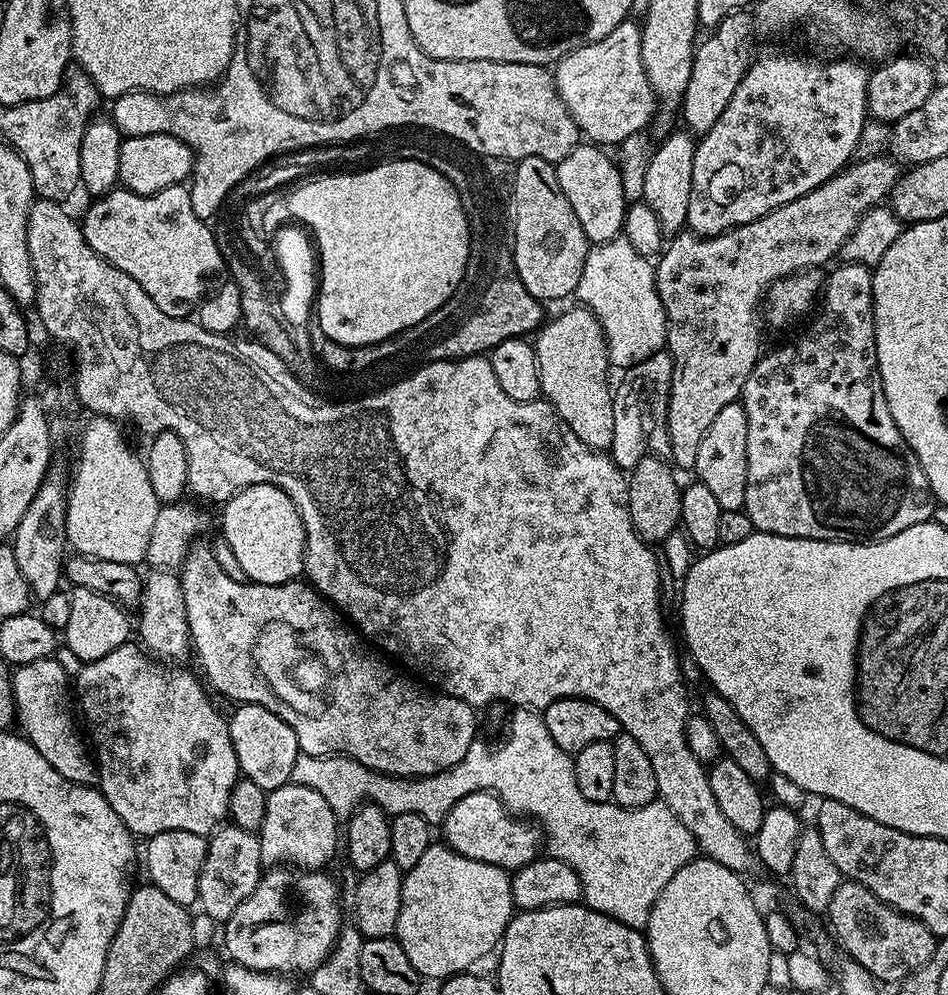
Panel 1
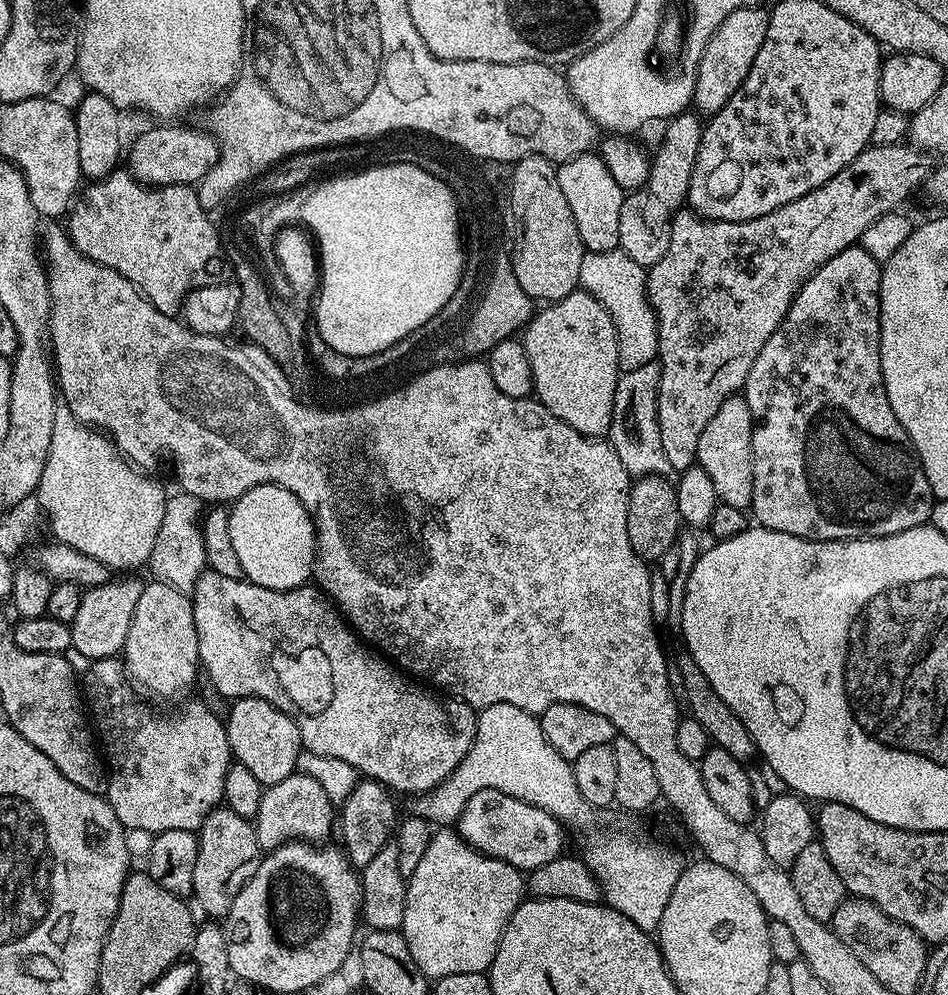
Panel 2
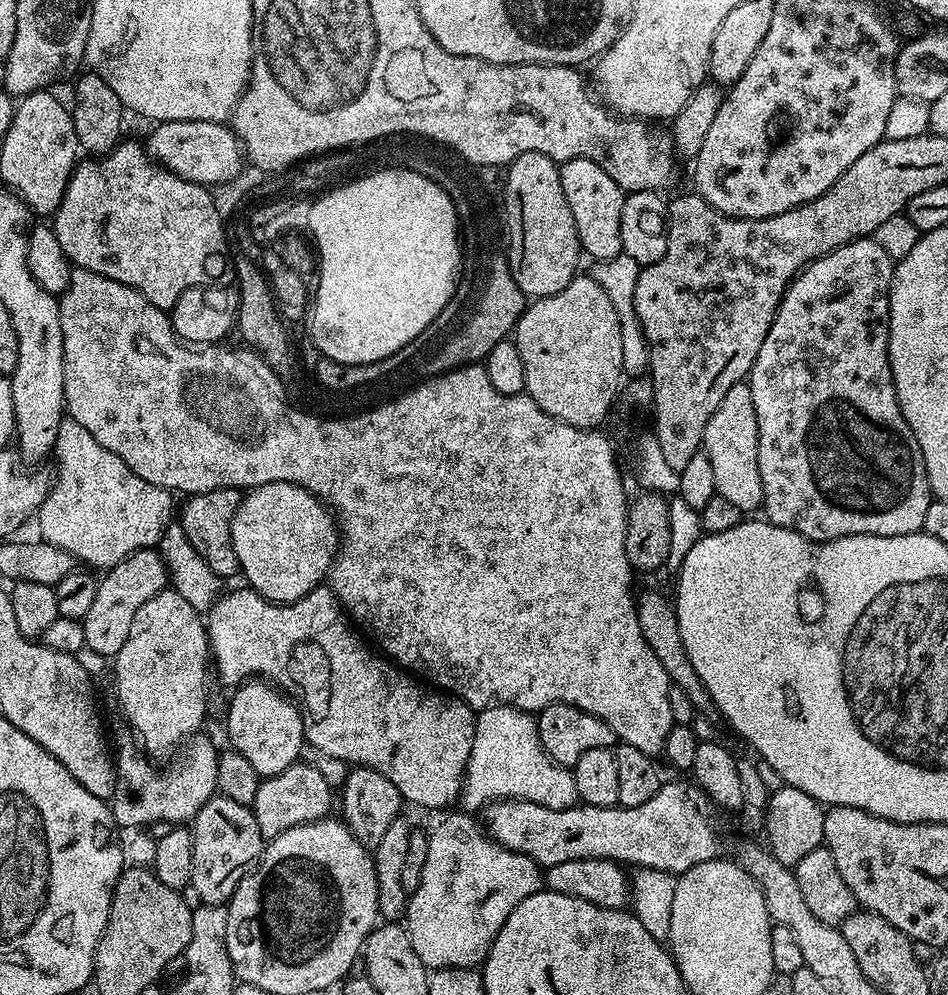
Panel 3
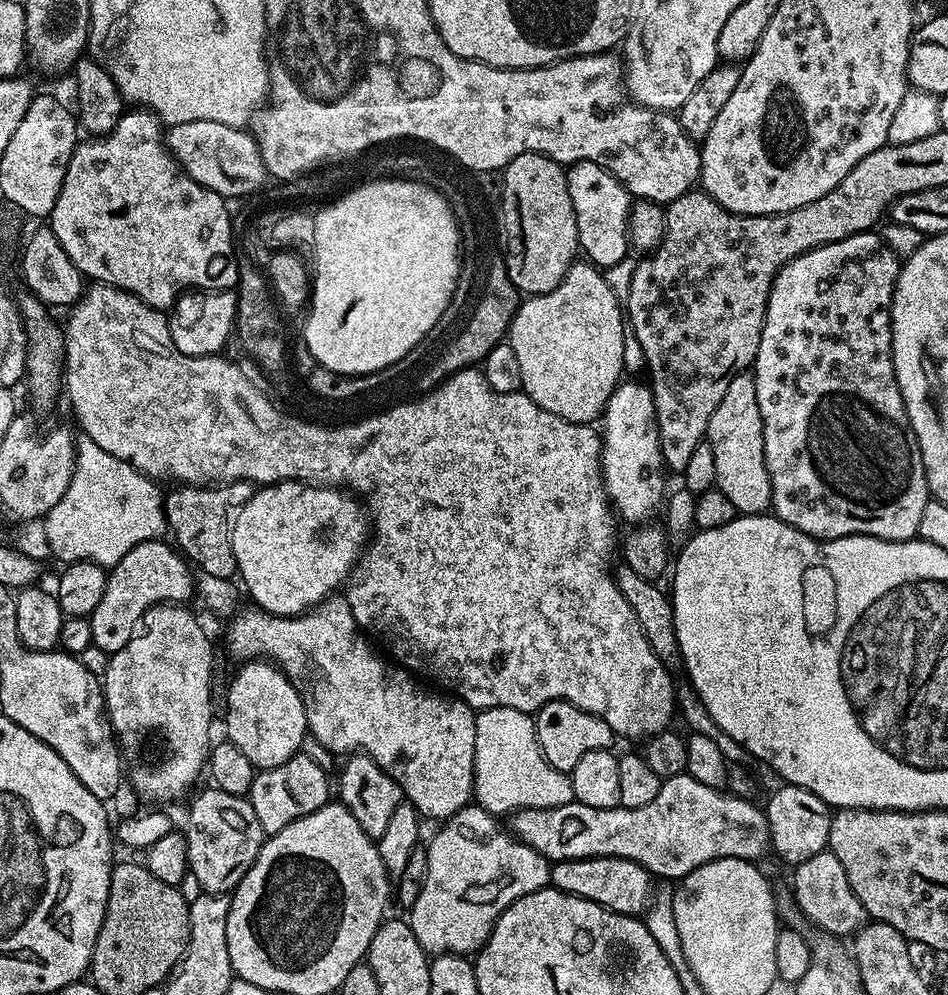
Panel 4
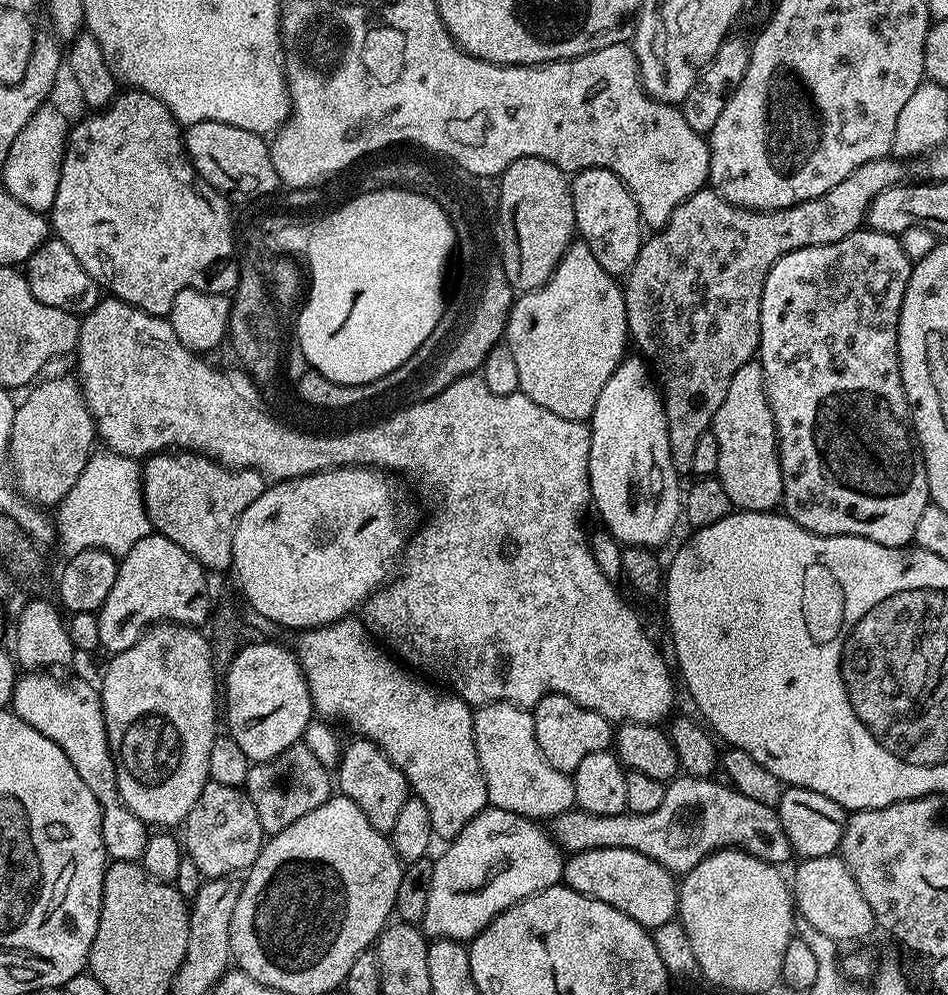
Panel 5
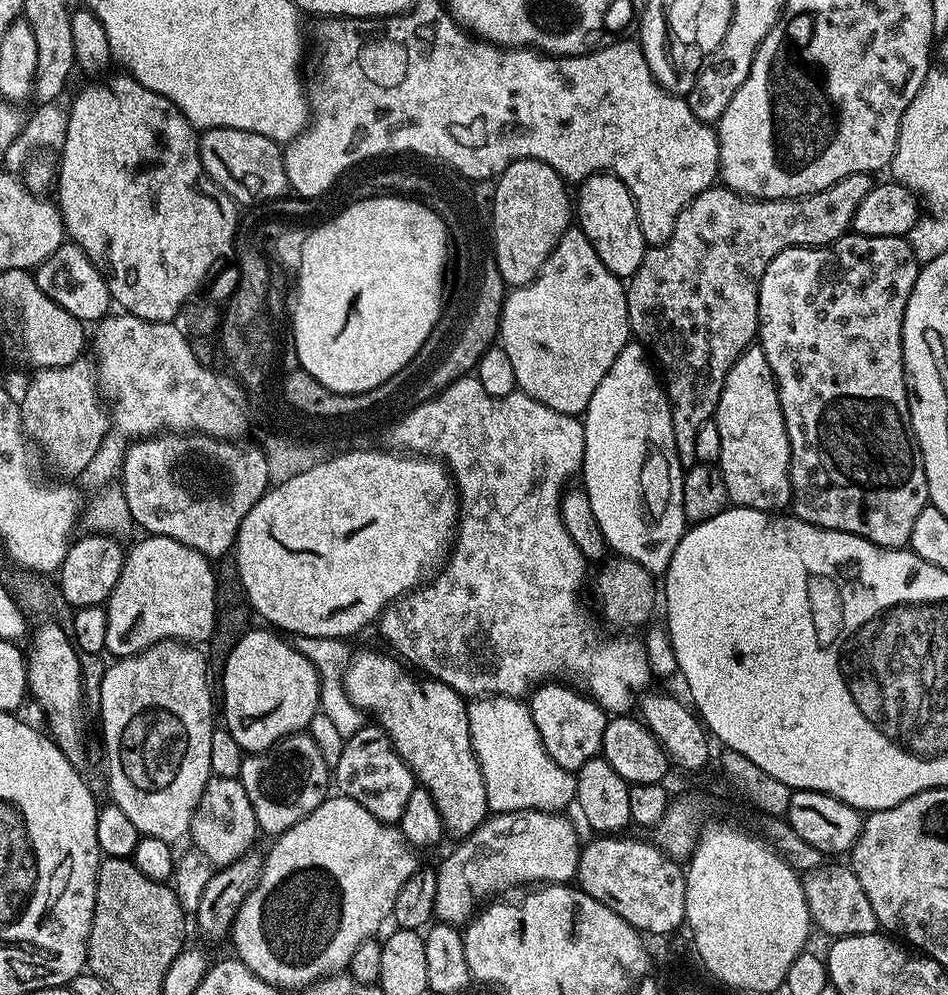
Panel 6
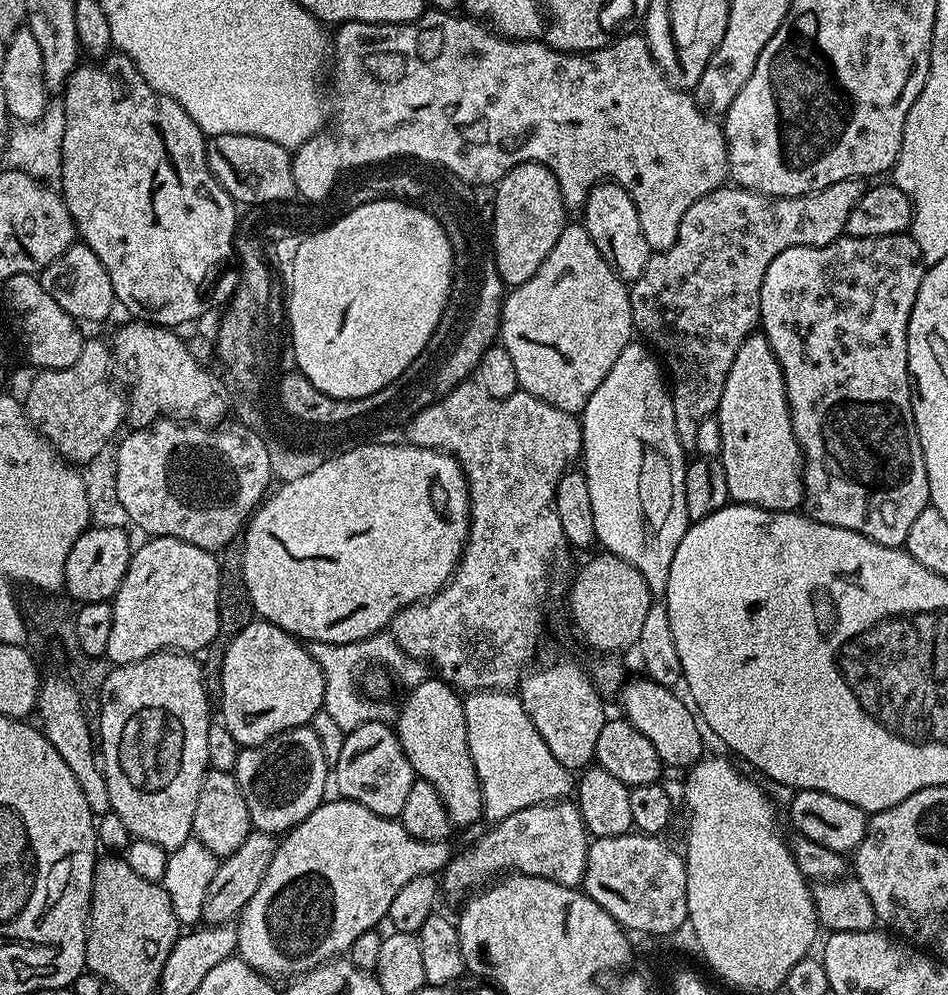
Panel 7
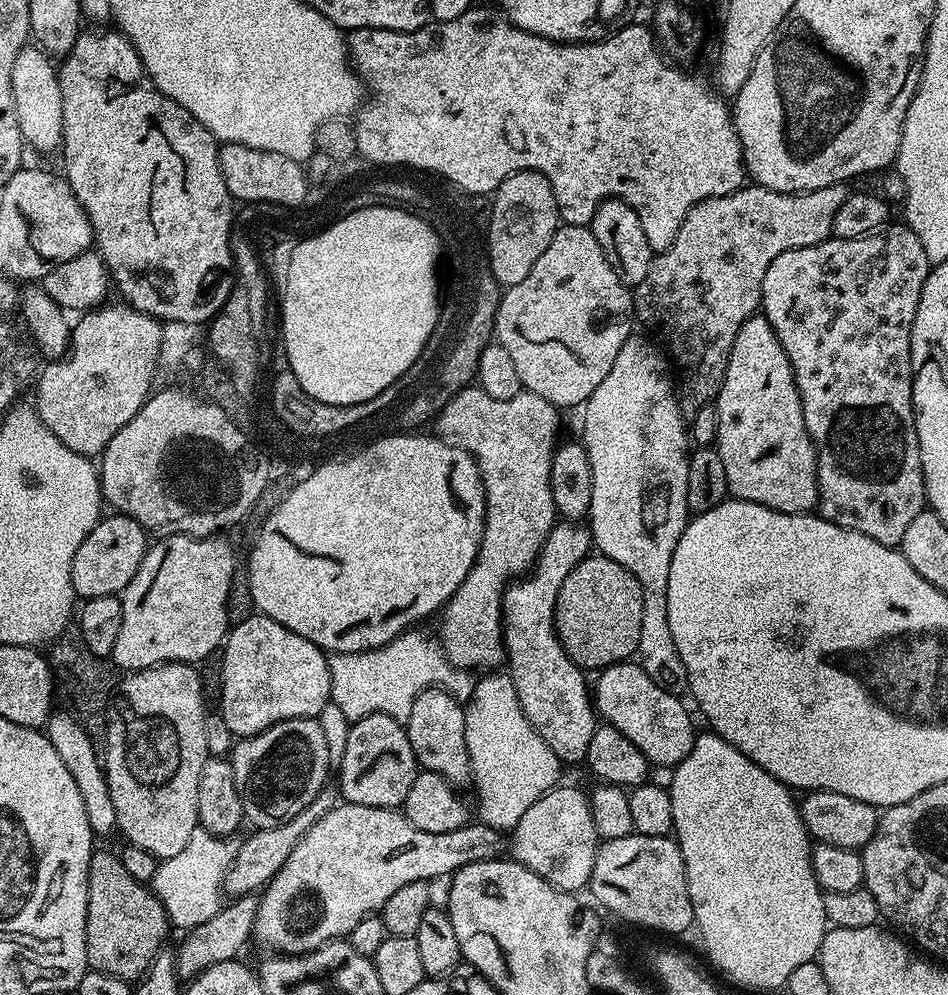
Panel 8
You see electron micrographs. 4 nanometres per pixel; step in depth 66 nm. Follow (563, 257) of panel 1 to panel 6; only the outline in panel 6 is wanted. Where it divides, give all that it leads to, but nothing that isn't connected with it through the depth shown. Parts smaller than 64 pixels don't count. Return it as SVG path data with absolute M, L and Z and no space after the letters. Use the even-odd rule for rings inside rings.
M516 160L506 170L501 172L495 181L496 193L492 196L492 210L490 210L492 224L492 244L494 255L498 262L498 270L502 274L505 285L519 286L528 284L542 270L546 258L558 246L562 234L574 220L574 200L568 196L569 185L564 177L559 176L554 169L546 166L541 160Z

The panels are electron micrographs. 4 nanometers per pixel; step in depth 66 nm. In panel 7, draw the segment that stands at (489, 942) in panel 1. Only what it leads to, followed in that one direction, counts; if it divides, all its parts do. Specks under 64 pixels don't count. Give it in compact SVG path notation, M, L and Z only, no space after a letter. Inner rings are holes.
M575 803L535 804L510 814L489 828L492 829L482 833L465 852L457 851L449 860L442 873L443 891L445 888L452 896L471 893L475 884L483 885L501 874L537 876L569 886L583 881L590 837Z

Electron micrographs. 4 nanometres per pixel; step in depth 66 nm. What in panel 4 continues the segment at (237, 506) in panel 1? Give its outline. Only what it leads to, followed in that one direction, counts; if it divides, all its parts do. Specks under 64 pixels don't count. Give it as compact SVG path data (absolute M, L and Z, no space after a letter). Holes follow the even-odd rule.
M281 480L278 484L266 484L257 487L252 493L250 502L246 502L246 506L242 506L242 510L235 513L232 521L232 545L234 546L236 571L239 579L244 579L244 584L248 587L249 594L252 595L251 603L255 607L263 608L265 612L275 616L300 616L303 612L315 608L321 600L328 599L329 596L339 589L336 587L340 583L343 585L351 577L362 553L365 551L366 541L369 539L370 520L366 515L365 505L361 501L359 504L356 501L359 499L355 495L348 494L348 497L344 497L340 492L343 491L337 490L332 486L321 486L303 480Z

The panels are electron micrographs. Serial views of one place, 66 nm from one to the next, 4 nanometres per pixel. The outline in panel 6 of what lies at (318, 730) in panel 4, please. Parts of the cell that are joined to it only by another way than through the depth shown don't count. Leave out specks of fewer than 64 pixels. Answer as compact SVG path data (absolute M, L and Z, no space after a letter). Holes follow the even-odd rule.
M357 651L344 672L345 692L361 712L373 712L380 719L377 720L379 727L392 739L393 748L412 771L417 785L434 798L434 806L438 806L447 835L455 838L469 836L488 819L490 809L486 782L478 758L472 751L465 697L441 680L424 678L419 684L395 655L387 655Z

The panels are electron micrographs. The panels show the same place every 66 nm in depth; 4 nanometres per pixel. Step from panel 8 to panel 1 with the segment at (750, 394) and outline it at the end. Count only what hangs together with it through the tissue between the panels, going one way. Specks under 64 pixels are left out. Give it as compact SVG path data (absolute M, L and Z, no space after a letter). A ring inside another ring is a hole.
M743 403L726 406L714 422L710 422L706 434L702 434L702 443L698 445L698 458L694 469L695 479L714 493L721 512L741 511L746 502L746 410Z

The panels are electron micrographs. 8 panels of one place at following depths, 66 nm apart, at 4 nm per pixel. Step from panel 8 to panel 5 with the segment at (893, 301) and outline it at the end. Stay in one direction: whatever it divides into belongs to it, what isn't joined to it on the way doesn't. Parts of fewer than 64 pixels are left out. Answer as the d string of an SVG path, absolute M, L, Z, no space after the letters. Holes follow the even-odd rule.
M857 230L833 244L806 246L786 252L772 263L770 274L766 274L760 303L758 359L764 368L764 389L768 395L770 410L774 414L776 443L780 450L784 491L782 508L791 520L798 522L798 526L819 536L861 536L870 542L878 542L884 548L908 548L916 539L918 518L930 502L926 466L924 457L920 454L920 445L912 431L912 414L902 386L898 358L898 318L913 263L897 237L885 232Z

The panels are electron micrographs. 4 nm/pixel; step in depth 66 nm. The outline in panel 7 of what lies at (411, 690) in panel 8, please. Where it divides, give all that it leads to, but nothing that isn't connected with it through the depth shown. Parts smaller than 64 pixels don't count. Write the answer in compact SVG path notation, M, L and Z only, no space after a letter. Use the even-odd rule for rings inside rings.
M386 630L372 635L367 640L359 640L356 643L309 641L306 647L311 657L318 662L319 669L322 670L324 682L323 711L330 714L330 718L333 718L345 734L353 732L358 726L364 725L366 721L393 721L398 714L397 709L394 706L392 708L386 703L386 700L371 700L359 690L358 672L356 676L356 670L360 662L377 664L391 671L397 670L396 674L399 680L406 685L406 688L416 687L428 676L425 663L408 656L398 646L397 640L393 638L392 634Z

